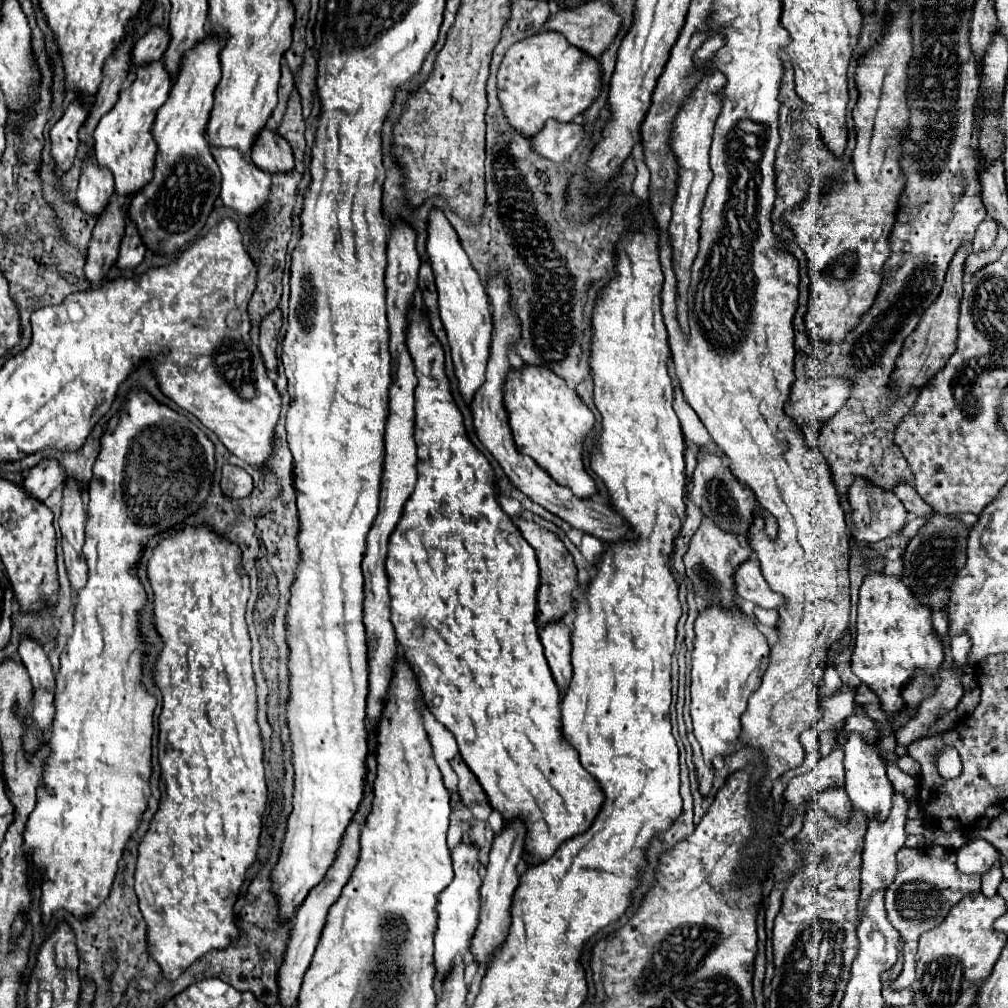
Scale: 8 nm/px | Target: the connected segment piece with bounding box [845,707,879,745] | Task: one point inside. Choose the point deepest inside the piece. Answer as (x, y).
(860, 722)

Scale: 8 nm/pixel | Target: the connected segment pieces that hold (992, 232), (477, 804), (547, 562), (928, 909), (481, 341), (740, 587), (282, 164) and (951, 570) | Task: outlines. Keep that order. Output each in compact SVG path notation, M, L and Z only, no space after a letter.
M985 219L985 221L977 227L975 241L973 241L973 251L979 253L979 251L991 249L993 243L995 243L995 237L997 237L997 221Z
M455 755L451 761L453 771L459 775L459 795L463 799L463 803L473 811L475 819L485 821L491 815L491 807L487 801L487 795L483 793L479 781L475 779L475 775L469 771L469 767L463 763L463 759L459 755Z
M515 519L515 525L519 527L525 541L535 549L537 561L539 561L539 589L537 589L537 619L539 625L547 625L549 621L561 619L567 611L573 611L571 607L571 593L577 587L577 569L573 565L571 553L565 549L563 541L547 531L545 527L529 521L529 519Z
M929 845L929 847L917 847L909 849L903 847L897 853L897 877L885 891L885 909L891 925L899 931L899 935L905 939L905 963L903 971L897 981L891 983L891 987L909 987L915 979L915 953L919 937L935 929L943 919L947 917L949 909L957 905L967 893L977 893L981 889L981 877L975 873L965 875L955 865L955 849Z
M441 211L431 213L427 231L429 231L427 253L429 253L433 273L435 273L435 285L439 293L439 313L441 313L443 327L447 331L455 375L459 381L459 393L465 405L469 405L479 385L485 383L485 367L489 361L491 331L493 331L489 297L485 293L485 287L477 271L473 271L471 261L457 239L457 233L453 231L453 227L449 225L449 221L445 219Z
M749 557L743 565L739 565L735 569L733 579L735 579L737 597L751 601L763 609L777 609L783 605L783 597L771 591L769 585L765 583L757 559Z
M265 127L261 129L261 133L257 135L253 143L251 161L267 173L289 171L293 167L291 145L277 131L269 131Z
M933 513L933 517L929 517L927 523L919 529L919 533L909 541L903 555L901 581L909 585L913 597L917 597L917 601L921 601L921 605L925 605L929 611L939 609L941 613L945 613L945 609L949 607L953 577L957 575L957 569L963 569L965 565L967 537L967 525L955 515Z

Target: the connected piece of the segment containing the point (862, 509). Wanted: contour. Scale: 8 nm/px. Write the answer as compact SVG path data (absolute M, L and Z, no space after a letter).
M855 477L853 485L849 487L847 493L849 499L849 507L851 507L851 537L857 543L877 543L885 537L891 537L895 533L899 533L905 525L905 507L901 505L901 501L895 497L893 491L885 493L885 489L877 489L877 485L869 485L869 481L865 481L865 477Z

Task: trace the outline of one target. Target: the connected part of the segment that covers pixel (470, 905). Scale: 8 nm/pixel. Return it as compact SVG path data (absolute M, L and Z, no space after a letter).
M461 841L453 851L453 871L455 877L451 885L441 893L437 899L437 933L435 933L435 967L437 967L437 977L435 977L435 987L441 987L443 977L449 973L449 967L457 961L463 959L465 965L473 963L471 955L471 937L473 931L479 923L479 887L481 887L481 877L479 877L479 849L473 841Z

